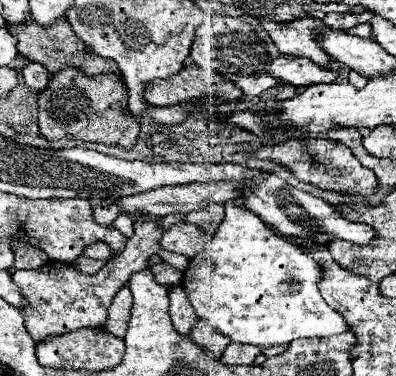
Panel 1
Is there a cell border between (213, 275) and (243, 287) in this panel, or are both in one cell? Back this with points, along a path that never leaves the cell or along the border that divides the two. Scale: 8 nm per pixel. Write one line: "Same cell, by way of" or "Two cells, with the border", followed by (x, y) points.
Same cell, by way of (215, 277)

